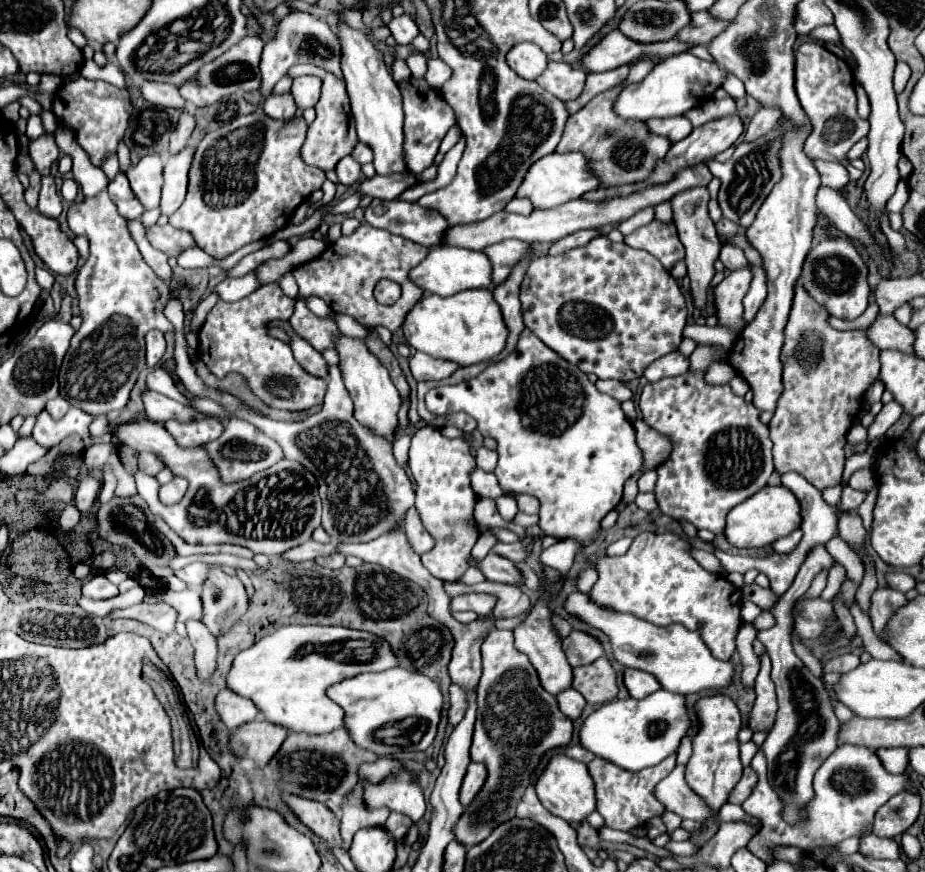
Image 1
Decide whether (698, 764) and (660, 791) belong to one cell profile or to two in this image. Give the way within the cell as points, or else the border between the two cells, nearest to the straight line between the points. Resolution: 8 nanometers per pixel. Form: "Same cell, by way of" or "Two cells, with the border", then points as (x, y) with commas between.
Two cells, with the border (685, 766), (685, 779), (688, 783), (688, 786), (708, 805), (708, 808), (710, 808), (711, 810), (711, 817), (703, 821), (702, 823)

